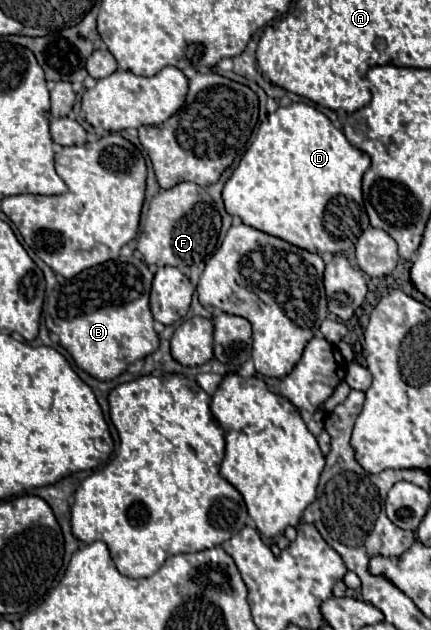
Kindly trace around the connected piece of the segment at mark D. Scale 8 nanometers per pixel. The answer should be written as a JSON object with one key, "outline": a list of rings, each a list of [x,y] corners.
{"outline":[[[296,102],[288,108],[278,108],[274,114],[268,114],[268,118],[260,124],[254,142],[224,184],[222,198],[226,212],[230,216],[238,216],[246,226],[282,238],[288,244],[314,254],[342,254],[356,244],[362,232],[362,176],[368,168],[368,156],[356,150],[322,112],[318,112],[314,106]]]}

